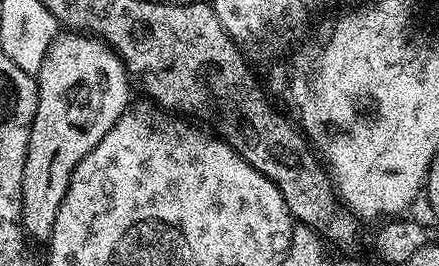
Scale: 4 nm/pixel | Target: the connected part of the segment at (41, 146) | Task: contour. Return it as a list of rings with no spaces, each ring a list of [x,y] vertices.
[[[62,31],[52,39],[36,80],[38,106],[22,180],[22,228],[31,238],[46,239],[56,223],[56,211],[68,191],[74,168],[112,131],[131,104],[132,81],[109,45],[81,31]]]

